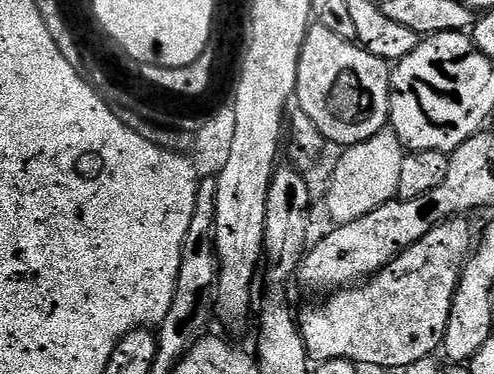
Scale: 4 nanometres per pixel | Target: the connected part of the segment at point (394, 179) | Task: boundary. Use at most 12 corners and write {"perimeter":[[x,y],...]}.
{"perimeter":[[390,130],[335,164],[327,212],[336,225],[396,199],[403,143]]}

